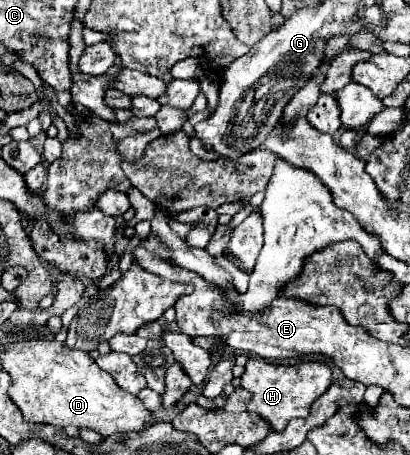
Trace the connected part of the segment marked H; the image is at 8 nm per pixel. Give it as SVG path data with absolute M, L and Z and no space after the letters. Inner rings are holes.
M250 357L246 371L242 375L242 389L250 391L252 399L248 403L250 413L258 413L268 421L272 431L286 429L288 421L294 417L308 417L312 403L330 387L332 371L322 363L298 363L298 365L280 365L266 359Z

